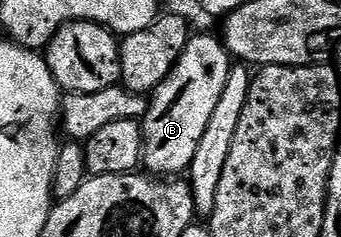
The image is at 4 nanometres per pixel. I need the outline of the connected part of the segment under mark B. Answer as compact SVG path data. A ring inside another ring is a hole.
M193 33L189 37L186 48L180 53L179 60L166 76L166 80L162 80L162 84L152 91L148 110L142 119L144 136L142 166L145 171L156 176L180 176L187 171L189 164L194 160L194 152L198 152L198 140L202 140L202 132L206 132L206 124L210 122L210 116L218 106L222 88L226 88L226 80L233 65L228 49L217 35L215 38L212 34Z

